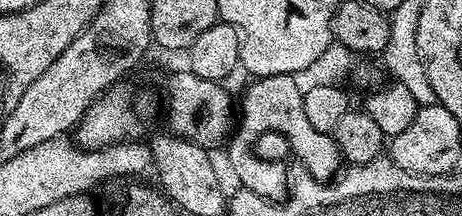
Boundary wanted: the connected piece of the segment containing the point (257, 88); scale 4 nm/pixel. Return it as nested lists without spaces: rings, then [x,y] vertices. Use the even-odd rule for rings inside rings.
[[[263,75],[255,78],[251,83],[254,84],[242,95],[241,122],[243,119],[246,123],[262,123],[258,125],[268,125],[270,131],[284,134],[288,139],[291,154],[299,166],[308,169],[312,177],[323,181],[333,180],[343,166],[342,154],[333,134],[320,133],[320,129],[312,129],[312,125],[305,122],[294,76]],[[290,110],[292,110],[292,117],[290,117]]]

